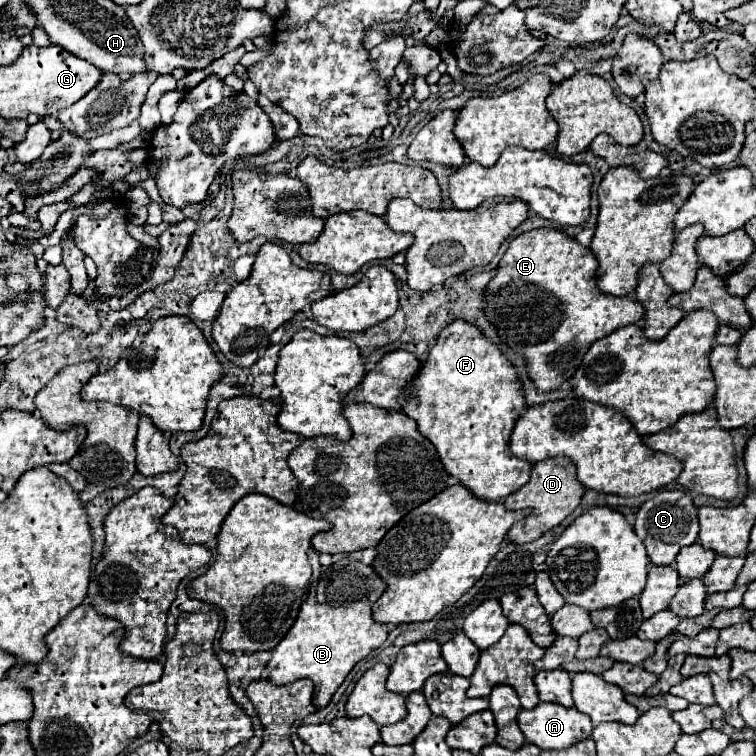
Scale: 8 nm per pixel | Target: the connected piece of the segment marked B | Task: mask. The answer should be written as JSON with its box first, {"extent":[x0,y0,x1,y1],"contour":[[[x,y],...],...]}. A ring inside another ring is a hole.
{"extent":[265,557,387,709],"contour":[[[349,557],[333,563],[325,575],[309,585],[307,599],[303,601],[295,623],[271,651],[273,657],[265,665],[267,681],[273,685],[285,685],[307,677],[315,683],[313,705],[317,709],[325,707],[355,663],[381,647],[387,639],[387,625],[381,625],[371,617],[371,607],[383,591],[385,583],[369,565]]]}

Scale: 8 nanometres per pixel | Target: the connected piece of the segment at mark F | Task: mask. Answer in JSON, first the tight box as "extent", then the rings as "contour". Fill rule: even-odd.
{"extent":[399,319,531,501],"contour":[[[459,319],[449,323],[439,333],[435,345],[429,349],[429,357],[421,363],[413,381],[409,381],[409,393],[409,397],[399,397],[401,411],[415,419],[419,433],[433,443],[443,469],[461,485],[465,485],[477,499],[503,501],[509,493],[529,481],[527,477],[531,463],[509,455],[507,451],[513,425],[527,409],[521,383],[517,381],[517,373],[511,363],[499,353],[497,345],[489,343],[475,325]]]}

